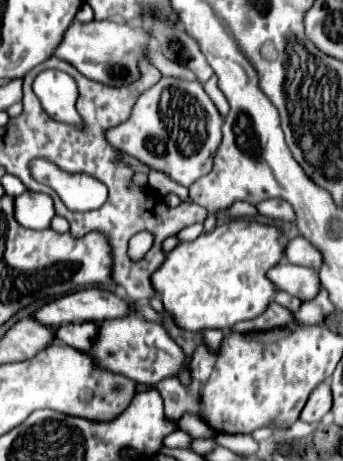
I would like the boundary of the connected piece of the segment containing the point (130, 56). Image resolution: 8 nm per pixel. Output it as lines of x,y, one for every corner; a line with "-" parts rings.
72,21
60,45
56,47
54,57
70,63
92,81
120,87
124,83
136,81
138,59
144,57
144,47
148,43
150,39
148,35
144,35
142,27
132,27
128,23
116,23
116,21
90,21
90,23

